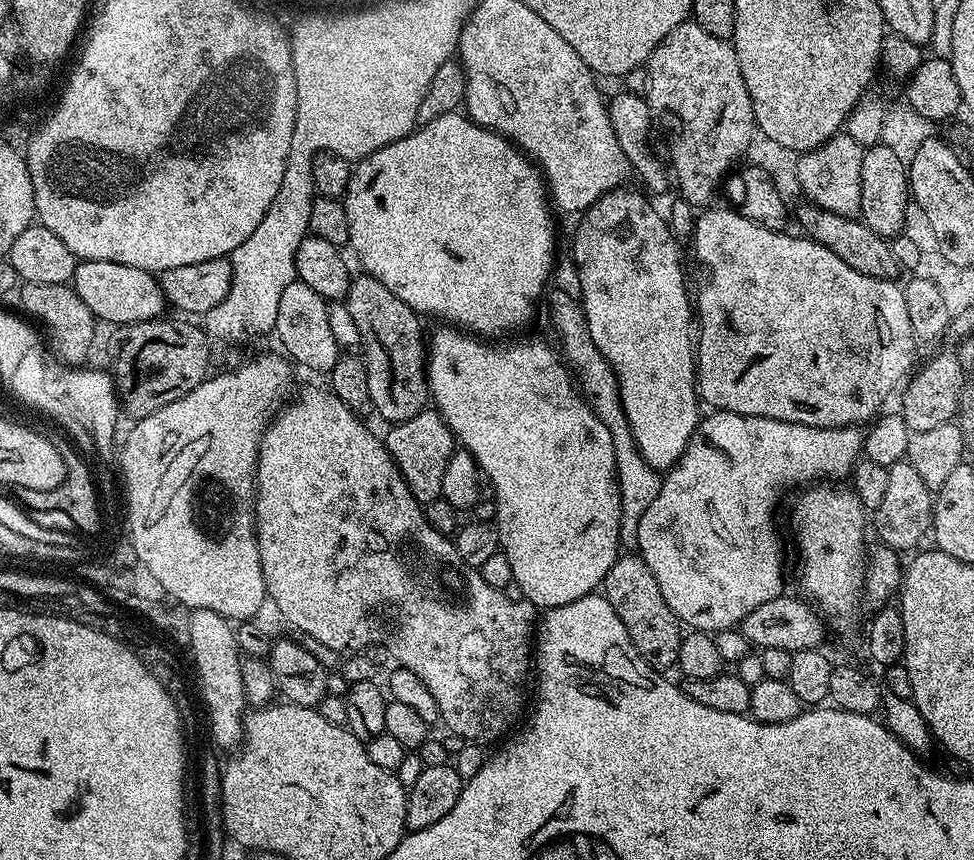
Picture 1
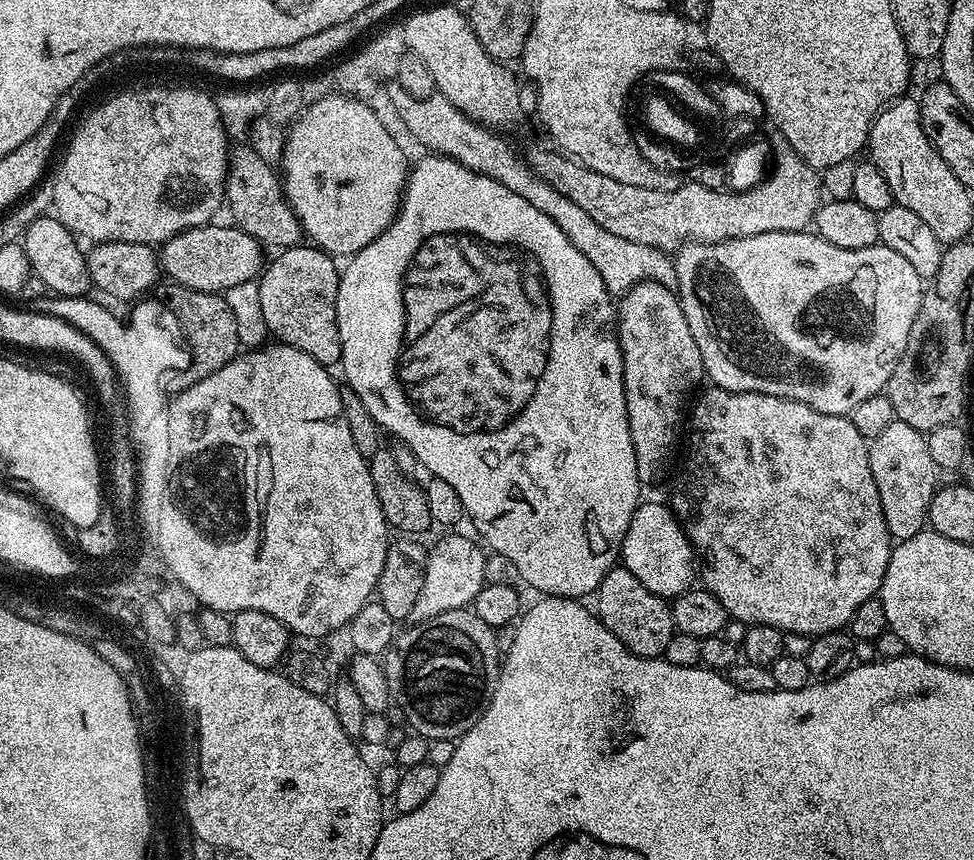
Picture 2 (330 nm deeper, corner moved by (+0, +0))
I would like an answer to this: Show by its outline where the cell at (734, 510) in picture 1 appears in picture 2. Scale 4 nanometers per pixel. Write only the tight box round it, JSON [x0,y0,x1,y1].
[620,502,698,598]

